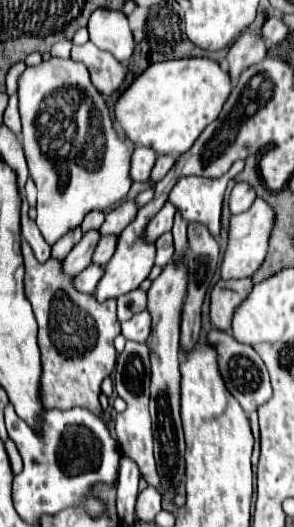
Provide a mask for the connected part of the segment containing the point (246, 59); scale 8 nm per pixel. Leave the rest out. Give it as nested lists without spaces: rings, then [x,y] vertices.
[[[249,30],[243,32],[235,44],[229,48],[227,60],[229,60],[229,76],[233,80],[233,84],[239,80],[239,74],[243,68],[249,68],[253,64],[257,64],[259,60],[263,60],[269,52],[269,46],[265,42],[265,38],[261,36],[261,30]]]

